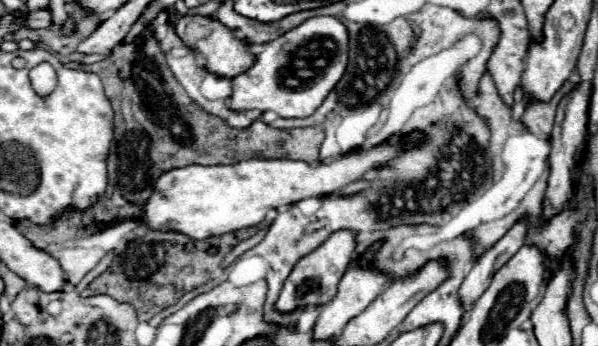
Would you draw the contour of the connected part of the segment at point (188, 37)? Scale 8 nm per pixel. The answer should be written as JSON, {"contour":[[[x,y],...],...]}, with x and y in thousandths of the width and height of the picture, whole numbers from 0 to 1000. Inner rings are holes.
{"contour":[[[299,46],[296,69],[296,98],[299,110],[329,156],[339,168],[339,191],[346,208],[366,220],[366,225],[393,225],[400,208],[410,208],[413,197],[420,197],[420,185],[426,179],[426,162],[413,150],[416,127],[410,127],[406,116],[393,110],[390,92],[383,81],[376,81],[370,64],[353,58],[353,52],[339,52],[339,46]]]}

